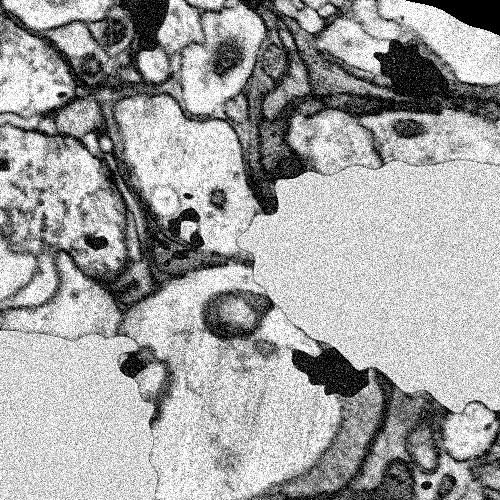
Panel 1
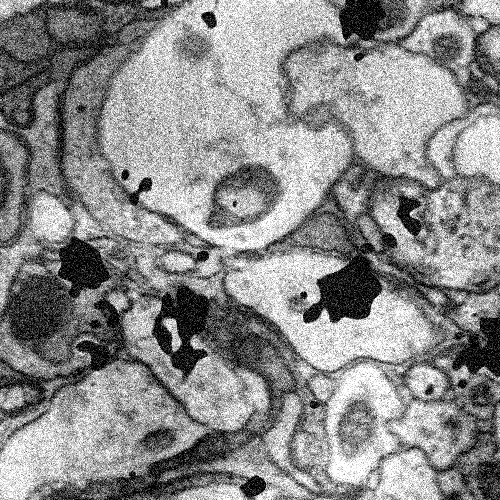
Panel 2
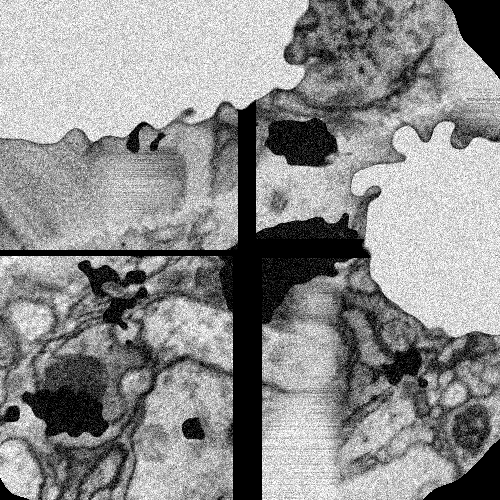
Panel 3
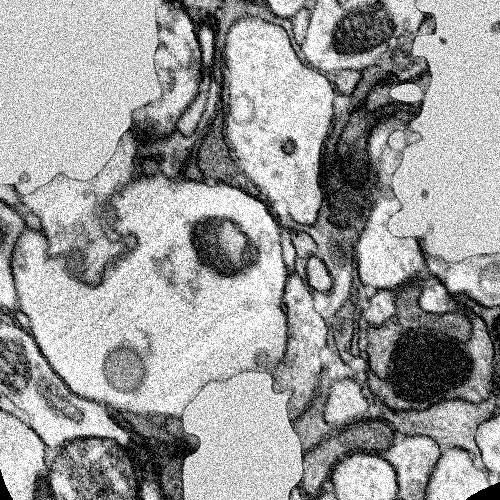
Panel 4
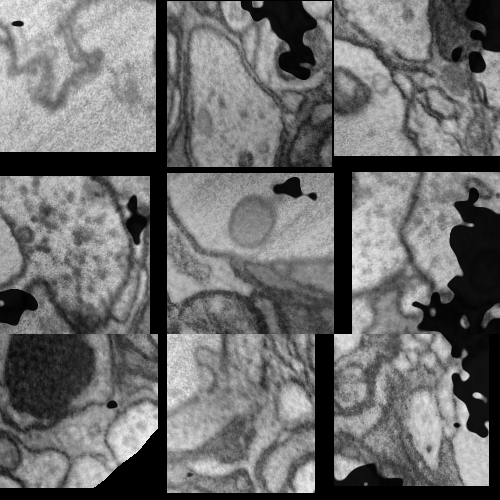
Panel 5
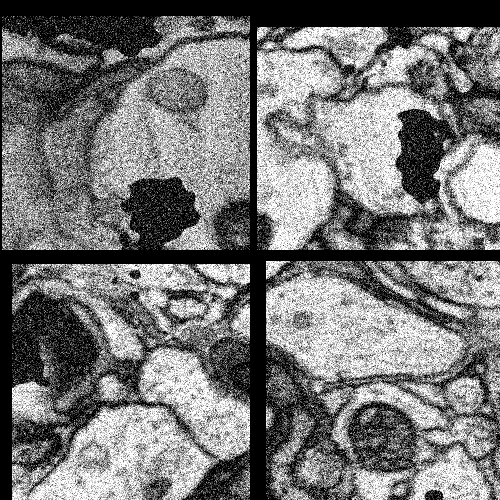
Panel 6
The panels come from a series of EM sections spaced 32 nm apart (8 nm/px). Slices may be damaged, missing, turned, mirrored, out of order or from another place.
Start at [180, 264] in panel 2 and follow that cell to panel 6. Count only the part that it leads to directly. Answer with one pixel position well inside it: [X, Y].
[181, 309]

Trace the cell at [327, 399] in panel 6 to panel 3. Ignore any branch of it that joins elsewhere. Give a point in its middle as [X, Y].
[363, 280]

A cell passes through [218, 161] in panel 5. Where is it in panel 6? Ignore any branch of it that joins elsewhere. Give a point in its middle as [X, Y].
[358, 335]

